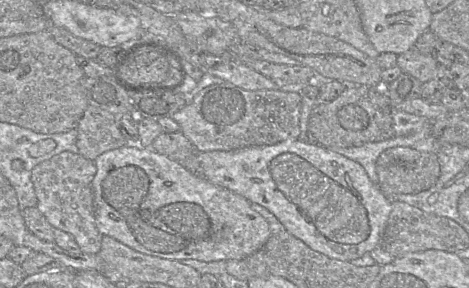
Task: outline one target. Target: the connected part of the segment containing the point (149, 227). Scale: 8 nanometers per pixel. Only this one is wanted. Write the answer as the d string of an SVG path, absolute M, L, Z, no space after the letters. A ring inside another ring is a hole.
M127 143L124 147L101 154L94 163L97 171L92 181L92 191L96 227L102 236L109 236L136 252L174 261L184 259L193 259L201 262L242 260L261 249L270 237L267 221L252 209L251 203L247 199L230 190L210 183L201 175L191 173L179 162L156 153L152 148L143 148L139 144Z

